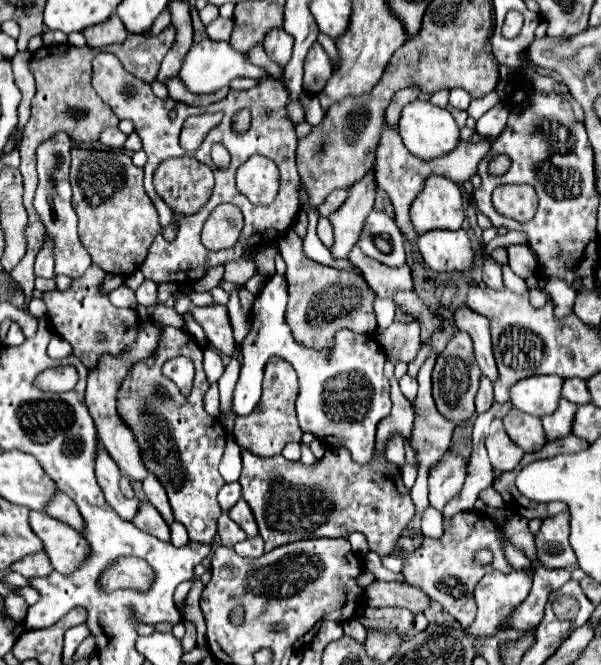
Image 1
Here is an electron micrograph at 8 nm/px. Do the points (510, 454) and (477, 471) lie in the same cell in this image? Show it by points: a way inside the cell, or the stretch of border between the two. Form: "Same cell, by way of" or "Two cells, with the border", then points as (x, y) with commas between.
Two cells, with the border (496, 473), (492, 468), (487, 448), (485, 447), (485, 439), (489, 434), (489, 425), (492, 423), (492, 420), (494, 418), (502, 418)

